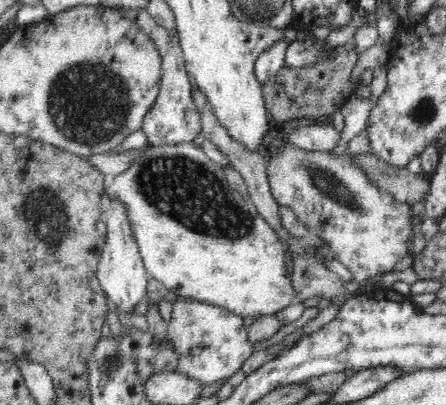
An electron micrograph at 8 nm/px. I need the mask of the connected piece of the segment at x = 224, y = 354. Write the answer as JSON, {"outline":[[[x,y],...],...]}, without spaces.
{"outline":[[[182,297],[176,298],[172,306],[168,338],[174,342],[179,355],[176,372],[198,379],[202,384],[212,384],[231,378],[252,355],[253,344],[246,334],[247,321],[240,315],[222,307]]]}

